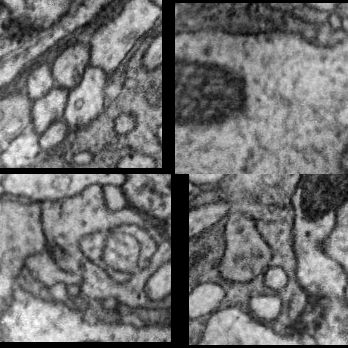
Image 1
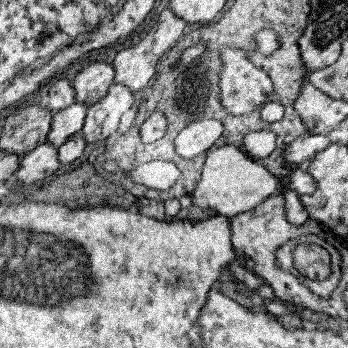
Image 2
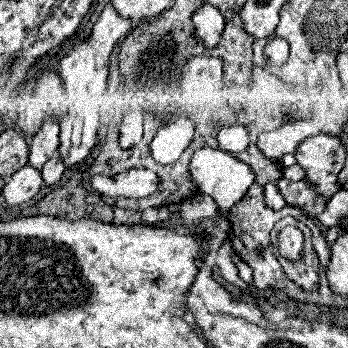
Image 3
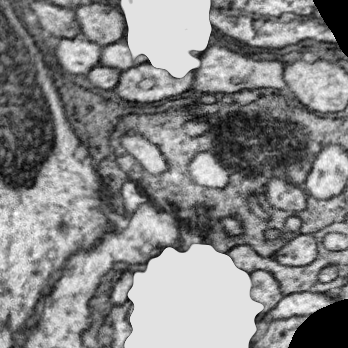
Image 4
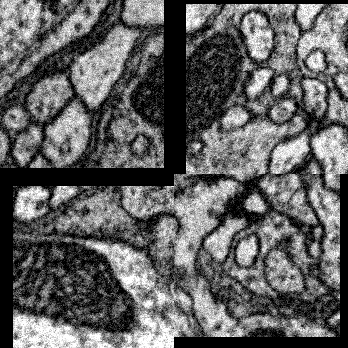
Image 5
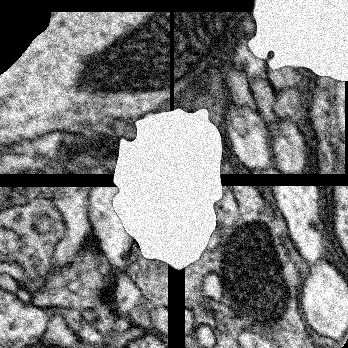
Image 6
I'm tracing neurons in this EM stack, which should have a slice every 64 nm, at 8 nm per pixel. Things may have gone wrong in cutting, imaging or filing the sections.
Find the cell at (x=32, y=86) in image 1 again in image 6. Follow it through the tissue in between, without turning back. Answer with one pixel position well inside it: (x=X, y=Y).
(x=286, y=105)

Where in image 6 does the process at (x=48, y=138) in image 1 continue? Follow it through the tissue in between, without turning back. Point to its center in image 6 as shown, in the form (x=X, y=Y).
(x=239, y=91)

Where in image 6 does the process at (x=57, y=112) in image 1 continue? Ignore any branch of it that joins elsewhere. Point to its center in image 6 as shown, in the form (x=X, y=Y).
(x=262, y=93)

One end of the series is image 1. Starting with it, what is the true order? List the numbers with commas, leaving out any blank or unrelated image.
1, 2, 3, 4, 5, 6

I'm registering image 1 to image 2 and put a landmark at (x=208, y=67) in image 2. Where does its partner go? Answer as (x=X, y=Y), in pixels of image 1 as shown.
(x=217, y=233)

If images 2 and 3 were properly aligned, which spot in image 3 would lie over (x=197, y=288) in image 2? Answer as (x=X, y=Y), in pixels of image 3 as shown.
(x=184, y=278)

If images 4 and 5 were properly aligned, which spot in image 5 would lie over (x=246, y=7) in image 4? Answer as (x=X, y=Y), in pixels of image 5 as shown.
(x=56, y=8)

